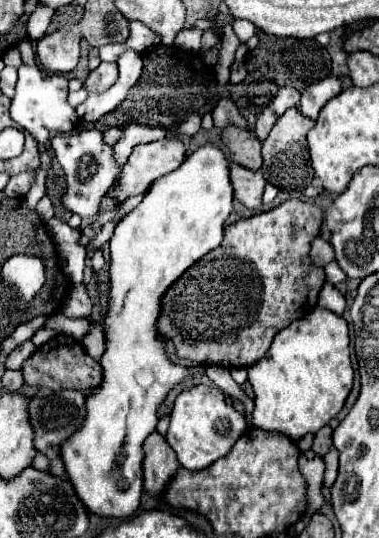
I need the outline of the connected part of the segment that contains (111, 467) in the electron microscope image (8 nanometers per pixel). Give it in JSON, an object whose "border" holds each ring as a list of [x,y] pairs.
{"border":[[[201,146],[185,158],[183,166],[161,176],[149,188],[149,194],[143,198],[143,202],[115,228],[111,238],[107,314],[103,320],[105,352],[99,360],[103,368],[103,380],[85,400],[87,414],[81,428],[59,446],[69,482],[73,484],[75,494],[85,504],[89,514],[99,514],[103,518],[129,518],[139,508],[143,492],[143,442],[151,432],[155,432],[159,422],[157,410],[175,384],[185,378],[205,374],[202,365],[183,368],[169,360],[165,342],[157,334],[157,320],[161,314],[163,294],[171,288],[171,284],[179,280],[179,276],[189,266],[221,244],[223,224],[233,210],[233,188],[229,182],[229,162],[225,154],[217,146]]]}

